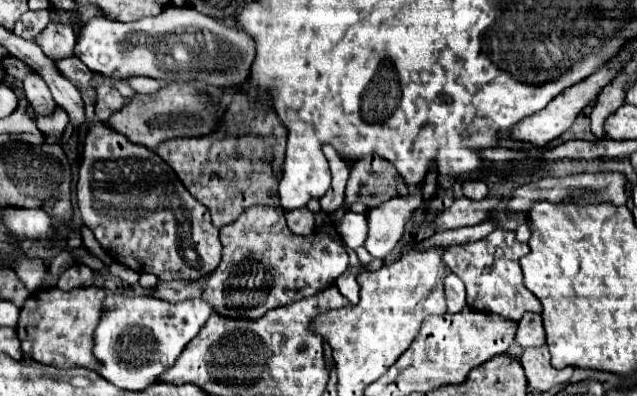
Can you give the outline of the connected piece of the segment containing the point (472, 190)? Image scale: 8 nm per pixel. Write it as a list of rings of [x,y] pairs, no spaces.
[[[466,180],[462,184],[462,192],[464,192],[464,196],[468,196],[472,200],[482,200],[486,196],[488,188],[486,188],[486,184],[482,180]]]

